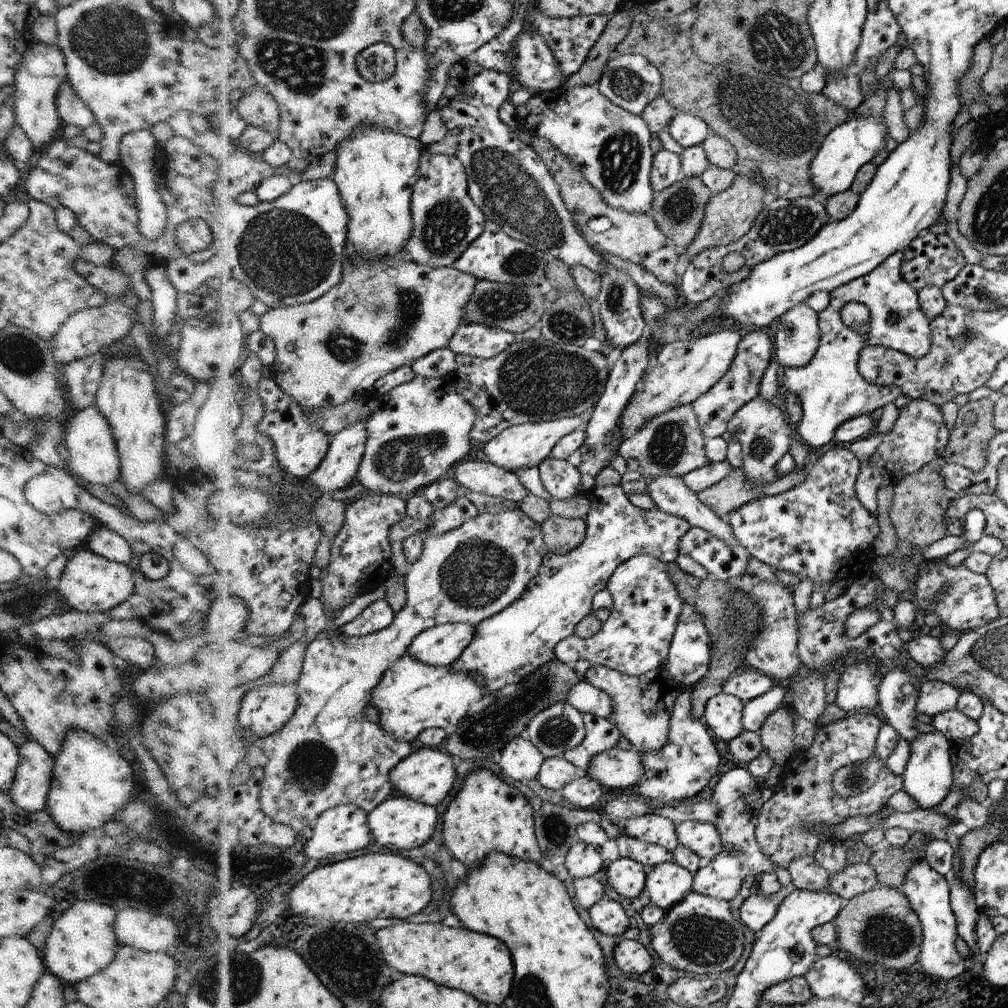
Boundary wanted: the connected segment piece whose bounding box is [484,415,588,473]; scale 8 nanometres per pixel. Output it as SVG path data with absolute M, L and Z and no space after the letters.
M580 415L556 419L555 421L520 423L514 427L508 427L506 431L496 436L490 443L485 444L484 454L486 454L486 458L492 464L508 472L527 471L527 468L538 467L544 459L550 456L555 444L563 436L570 434L578 428L583 428L586 422L588 422L587 417Z

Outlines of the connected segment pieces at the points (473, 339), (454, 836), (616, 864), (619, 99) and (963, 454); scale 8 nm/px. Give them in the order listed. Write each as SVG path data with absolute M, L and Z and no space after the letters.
M478 323L468 324L468 336L455 334L451 346L454 352L490 359L506 351L515 342L514 333Z
M485 767L470 771L461 791L444 814L445 846L470 869L484 864L492 851L522 860L540 862L544 858L535 833L533 809L522 792Z
M620 857L606 868L607 880L618 894L635 899L644 892L647 875L644 873L643 864L626 857Z
M622 52L613 54L606 63L602 78L598 82L600 92L614 104L642 116L644 110L662 94L663 75L656 65L640 53Z
M984 397L976 401L968 401L959 408L951 432L951 442L945 448L941 459L944 463L956 463L974 472L978 472L984 466L985 452L989 447L990 439L998 435L993 423L993 403L993 398Z

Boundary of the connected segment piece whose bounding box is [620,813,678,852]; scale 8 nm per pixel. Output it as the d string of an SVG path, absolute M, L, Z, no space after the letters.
M648 813L641 817L628 819L621 826L620 831L637 839L647 841L648 844L660 845L672 852L677 847L676 844L678 844L676 842L678 830L674 830L677 826L674 826L672 821L656 813Z

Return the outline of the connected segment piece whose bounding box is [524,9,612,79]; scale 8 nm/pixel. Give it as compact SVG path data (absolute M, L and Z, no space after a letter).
M536 9L534 15L529 20L524 18L524 29L532 29L544 37L548 48L550 48L554 58L558 61L560 72L567 79L584 64L590 49L600 38L604 26L606 26L610 18L612 18L610 15L582 15L565 19L551 19Z

